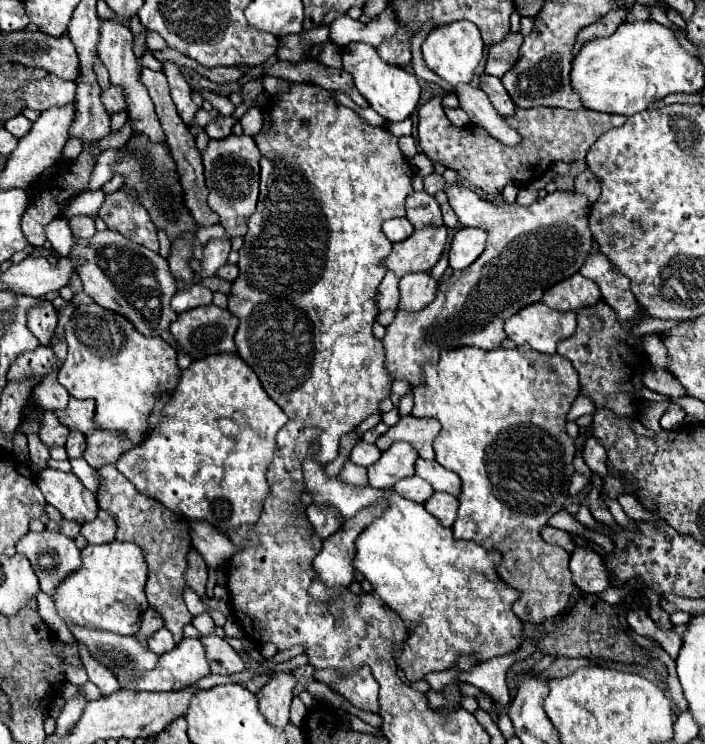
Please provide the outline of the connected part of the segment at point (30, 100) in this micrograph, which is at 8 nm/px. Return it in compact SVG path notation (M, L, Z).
M52 73L36 83L28 83L24 91L26 107L34 111L46 111L48 107L54 107L54 105L62 107L66 103L72 103L74 95L76 95L76 83L64 81Z

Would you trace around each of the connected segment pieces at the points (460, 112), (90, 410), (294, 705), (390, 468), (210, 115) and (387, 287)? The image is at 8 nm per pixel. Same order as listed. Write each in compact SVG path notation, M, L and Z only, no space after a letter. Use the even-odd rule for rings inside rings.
M460 107L455 109L444 109L445 114L453 125L457 127L464 127L470 123L470 118L467 113Z
M70 399L68 407L62 411L56 411L58 419L62 425L68 429L78 429L86 437L96 431L96 421L94 421L94 403L92 401L78 401Z
M295 696L290 706L290 722L299 728L302 728L304 720L307 717L307 709L304 703Z
M394 443L372 467L368 467L368 483L376 489L390 489L396 481L414 475L416 459L414 447L408 447L408 443Z
M200 108L196 115L194 116L190 126L202 126L205 127L210 121L215 119L219 115L219 112L215 109L212 109L210 112L205 111L203 108Z
M390 271L384 275L382 283L378 285L378 297L376 297L376 305L378 305L378 311L388 311L388 309L396 309L396 303L400 299L400 293L398 293L398 277L396 275L390 275Z

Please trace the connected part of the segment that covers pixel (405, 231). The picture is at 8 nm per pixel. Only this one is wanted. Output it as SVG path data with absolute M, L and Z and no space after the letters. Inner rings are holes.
M402 217L402 219L384 221L382 231L384 231L384 235L386 235L392 243L398 243L398 241L408 239L408 237L414 233L414 227L412 227L412 223L410 223L406 217Z

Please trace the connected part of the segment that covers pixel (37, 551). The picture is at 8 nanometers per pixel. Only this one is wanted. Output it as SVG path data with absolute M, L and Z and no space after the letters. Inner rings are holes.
M42 531L28 533L16 543L16 551L26 555L38 575L40 589L52 597L56 587L76 569L82 567L80 551L74 541L62 533Z

